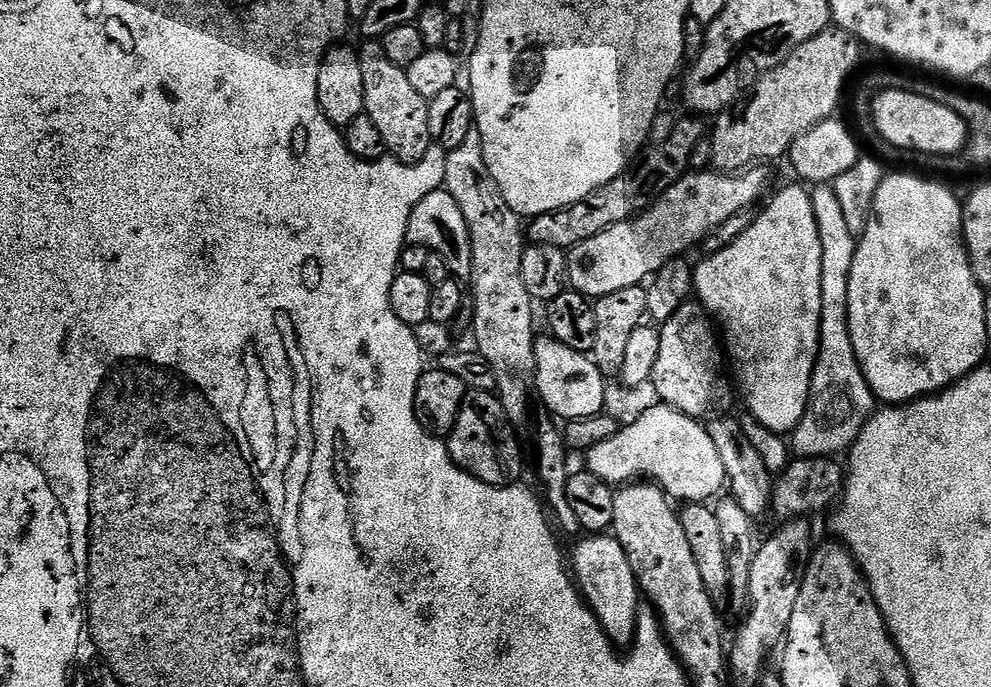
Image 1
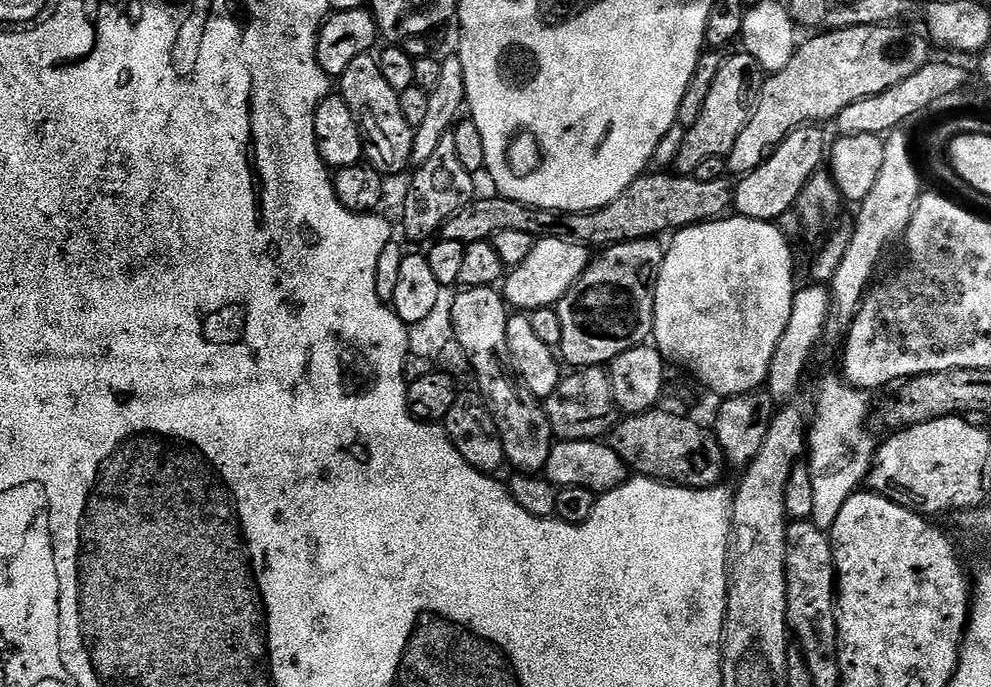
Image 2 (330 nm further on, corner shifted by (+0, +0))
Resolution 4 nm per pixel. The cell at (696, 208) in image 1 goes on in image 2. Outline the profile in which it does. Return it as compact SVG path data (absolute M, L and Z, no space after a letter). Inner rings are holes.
M546 238L533 243L526 262L522 262L505 275L502 281L502 295L516 310L551 308L578 282L578 278L588 269L589 249L574 242L562 242L562 238Z

